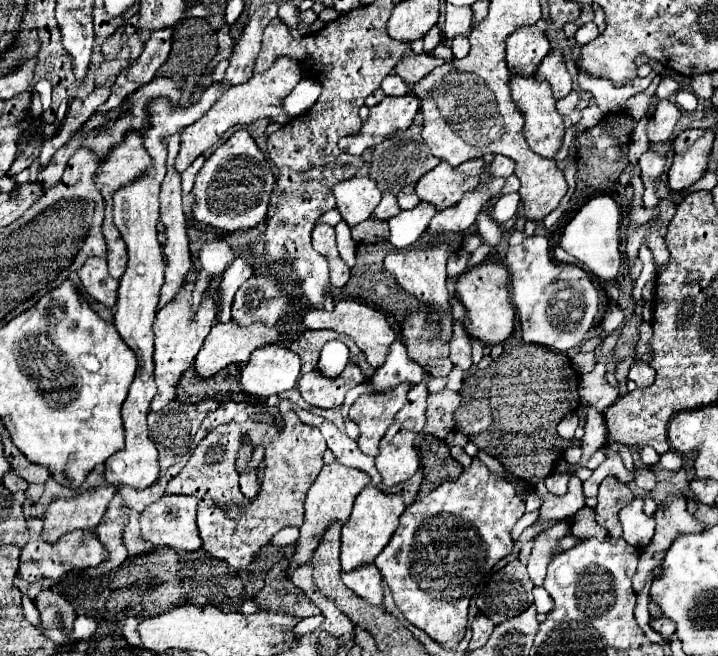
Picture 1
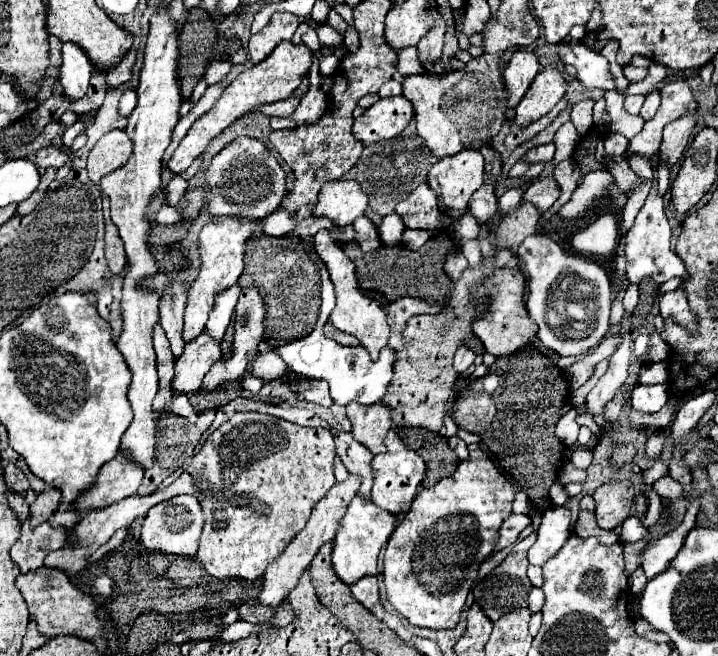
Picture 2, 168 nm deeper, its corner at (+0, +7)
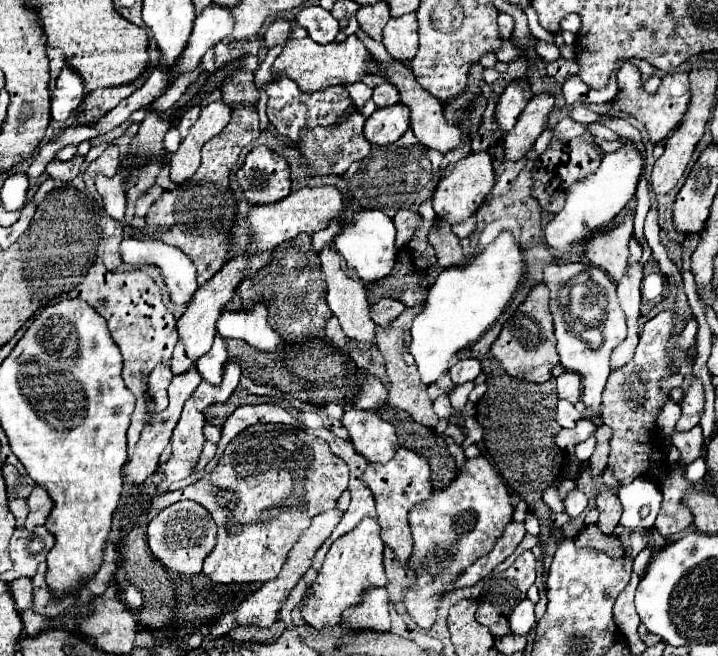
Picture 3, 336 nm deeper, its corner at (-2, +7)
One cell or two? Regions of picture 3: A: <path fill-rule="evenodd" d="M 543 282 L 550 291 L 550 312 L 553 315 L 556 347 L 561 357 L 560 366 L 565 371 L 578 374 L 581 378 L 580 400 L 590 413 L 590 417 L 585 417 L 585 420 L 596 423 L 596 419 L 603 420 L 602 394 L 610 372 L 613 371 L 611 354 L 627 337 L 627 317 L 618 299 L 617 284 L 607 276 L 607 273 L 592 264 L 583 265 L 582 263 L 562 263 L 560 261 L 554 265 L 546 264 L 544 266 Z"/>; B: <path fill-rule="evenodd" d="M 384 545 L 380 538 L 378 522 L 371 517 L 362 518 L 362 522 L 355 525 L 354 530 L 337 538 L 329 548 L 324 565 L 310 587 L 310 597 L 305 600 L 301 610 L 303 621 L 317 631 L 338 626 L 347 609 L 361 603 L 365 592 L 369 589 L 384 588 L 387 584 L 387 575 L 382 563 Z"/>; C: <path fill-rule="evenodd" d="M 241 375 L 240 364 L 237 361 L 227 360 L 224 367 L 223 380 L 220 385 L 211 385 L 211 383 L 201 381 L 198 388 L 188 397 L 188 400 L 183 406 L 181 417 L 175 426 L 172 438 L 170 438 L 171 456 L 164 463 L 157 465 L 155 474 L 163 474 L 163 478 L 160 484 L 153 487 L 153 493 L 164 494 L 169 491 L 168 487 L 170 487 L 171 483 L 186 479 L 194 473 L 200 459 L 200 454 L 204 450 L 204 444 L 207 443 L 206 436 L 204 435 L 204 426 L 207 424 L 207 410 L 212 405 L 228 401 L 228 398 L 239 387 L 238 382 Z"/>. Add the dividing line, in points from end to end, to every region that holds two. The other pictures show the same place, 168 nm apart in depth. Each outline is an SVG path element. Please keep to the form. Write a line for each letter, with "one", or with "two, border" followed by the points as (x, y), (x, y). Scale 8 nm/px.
A: one
B: one
C: one

